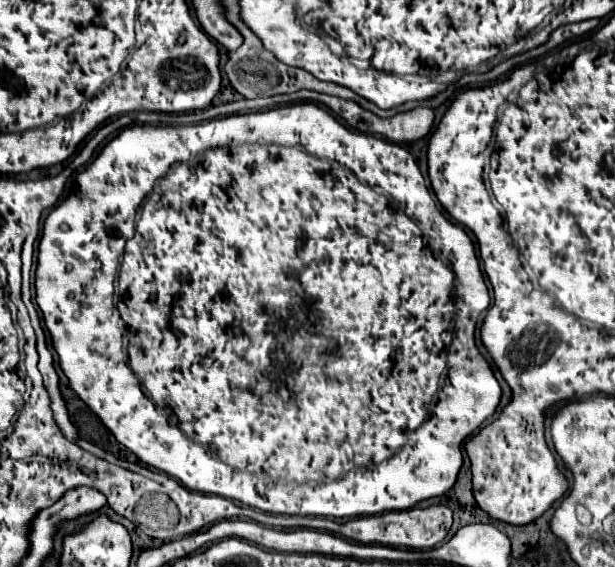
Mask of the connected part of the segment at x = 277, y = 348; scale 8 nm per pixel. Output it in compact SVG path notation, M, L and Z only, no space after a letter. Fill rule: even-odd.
M297 102L297 104L289 104L289 106L281 106L281 108L273 108L273 110L267 110L267 112L249 112L249 114L235 114L235 116L225 116L208 120L198 124L189 124L181 126L129 126L125 130L119 132L117 138L113 138L103 150L101 154L87 166L85 172L81 172L77 176L77 190L65 198L59 206L55 206L45 224L43 224L43 238L39 242L39 256L37 256L37 280L35 280L35 288L37 288L37 304L43 312L43 318L45 318L45 324L51 332L51 338L53 338L53 348L57 350L59 354L59 364L61 364L61 370L65 372L65 376L69 378L71 382L71 388L77 392L77 396L101 418L101 422L113 432L113 436L117 438L117 442L121 442L125 448L129 448L141 462L157 468L157 470L163 470L165 474L171 474L175 476L185 488L189 490L195 490L195 492L203 492L203 494L219 494L223 498L231 498L231 500L237 500L245 506L251 506L251 508L257 508L257 510L263 510L263 512L269 512L269 514L299 514L299 516L331 516L331 518L351 518L351 516L373 516L373 514L381 514L381 512L389 512L389 510L407 510L407 508L413 508L417 502L421 500L427 500L427 498L433 498L433 496L441 496L445 494L453 484L455 484L455 478L457 478L457 472L463 464L463 458L461 458L461 444L463 440L477 432L479 426L489 418L493 416L497 404L499 404L499 398L501 398L501 386L497 382L497 378L493 376L493 370L491 366L487 364L487 360L479 354L477 346L475 346L475 338L473 338L473 332L475 332L475 322L477 322L477 316L479 312L487 310L489 306L489 292L487 292L487 286L485 286L485 280L483 280L483 274L479 270L479 260L475 256L475 248L473 248L473 242L471 238L467 236L467 232L463 230L463 226L447 220L443 216L443 212L439 212L435 200L431 198L427 186L425 186L425 180L419 172L419 166L415 164L413 156L403 150L401 146L393 144L393 142L387 142L385 138L377 138L377 136L367 136L367 134L357 134L357 132L351 132L347 130L343 124L339 124L329 112L325 112L323 108L311 104L311 102ZM227 142L263 142L261 144L229 144ZM115 268L119 268L119 304L113 304L113 294L115 294ZM93 282L105 282L103 286L111 288L111 290L103 290L103 288L95 288ZM277 354L283 354L283 360L277 358ZM289 356L297 356L301 358L301 368L297 368L295 364L291 366L289 364ZM287 382L293 382L293 388L291 390L279 390L279 388L285 388Z

